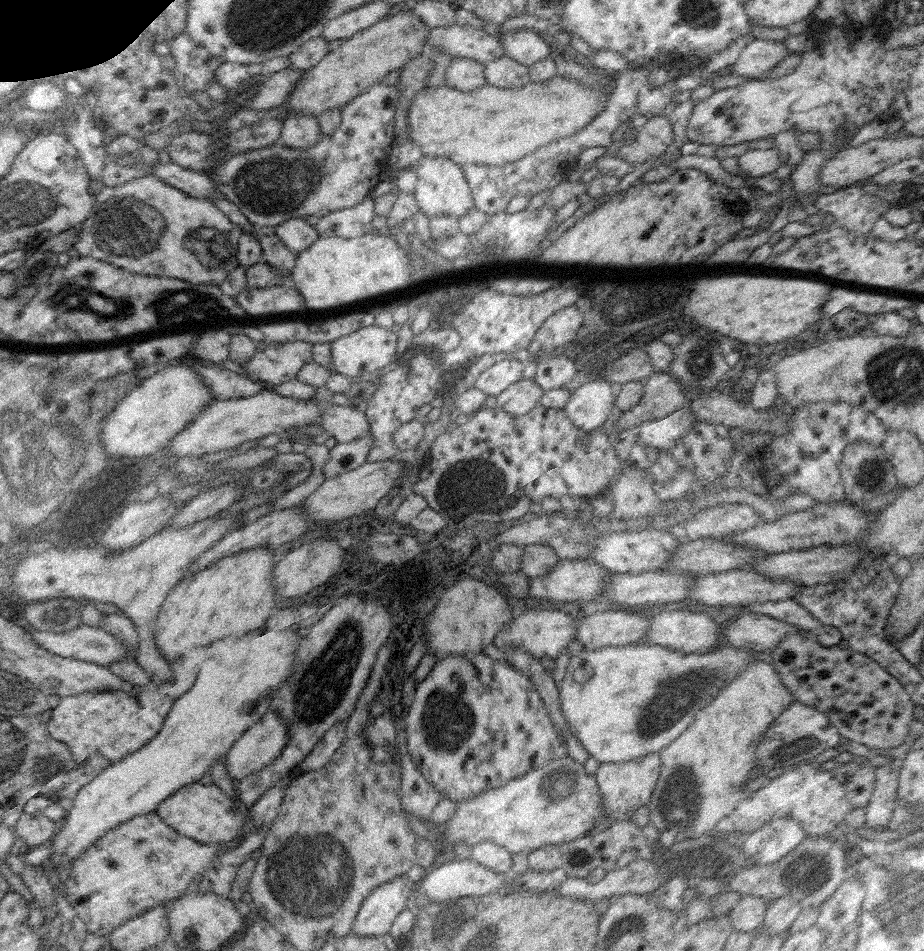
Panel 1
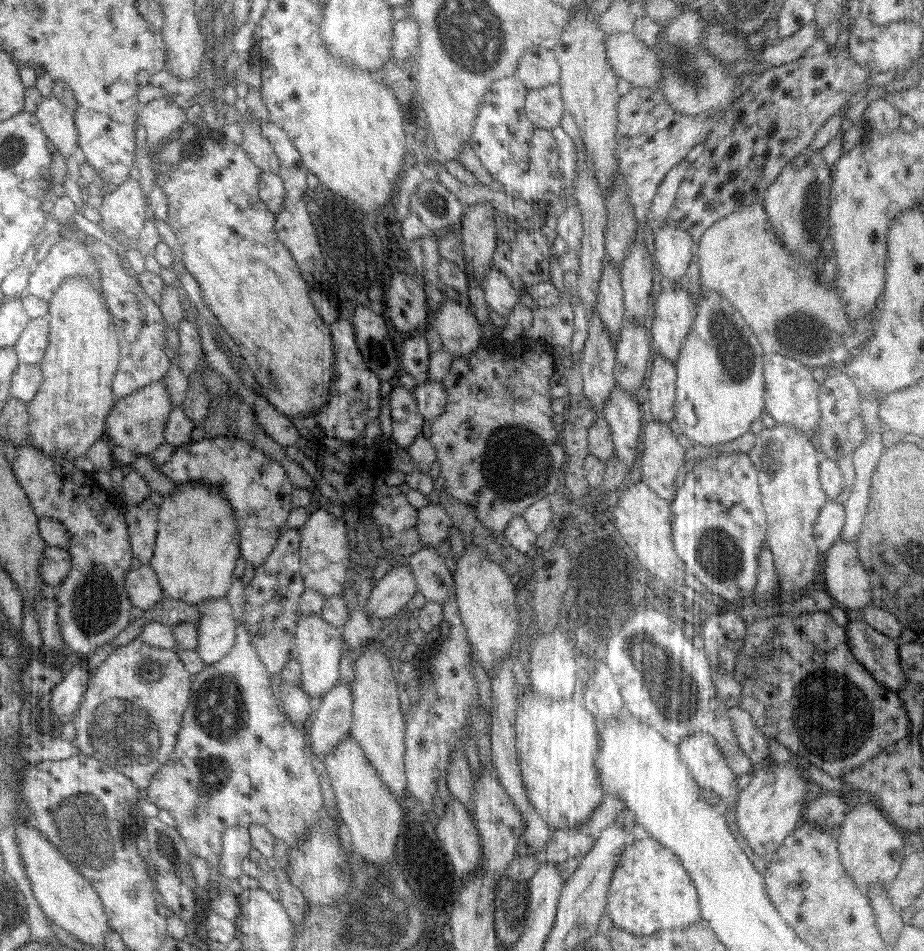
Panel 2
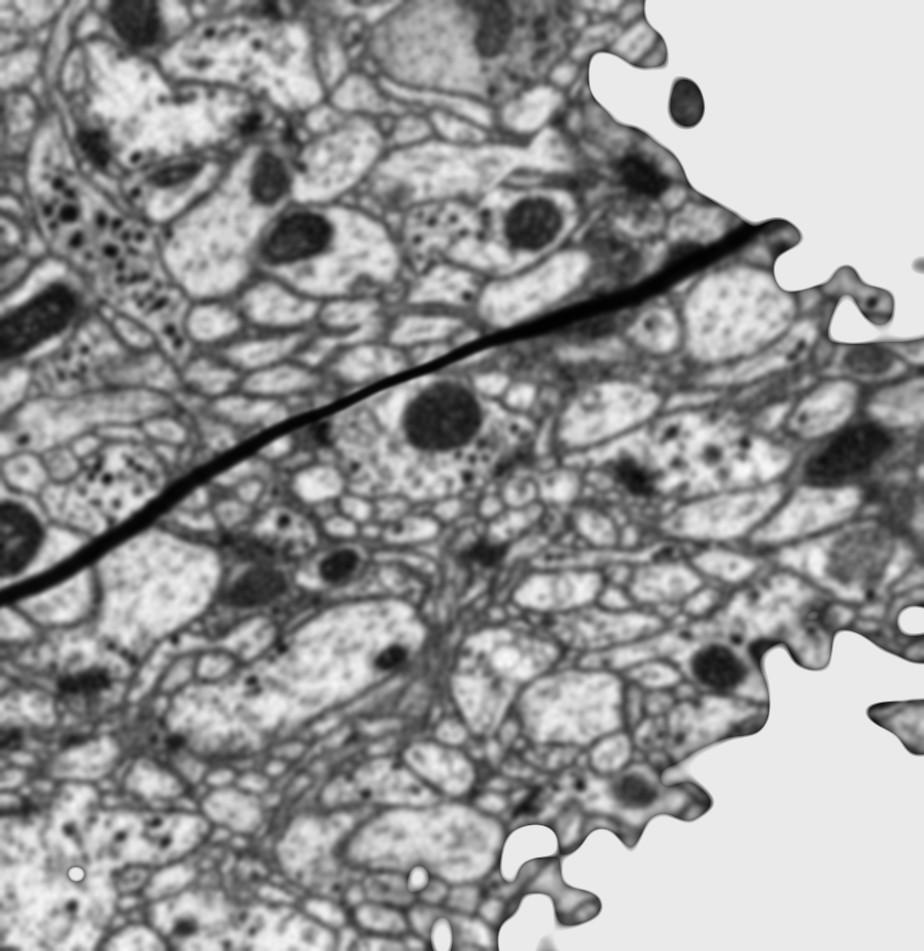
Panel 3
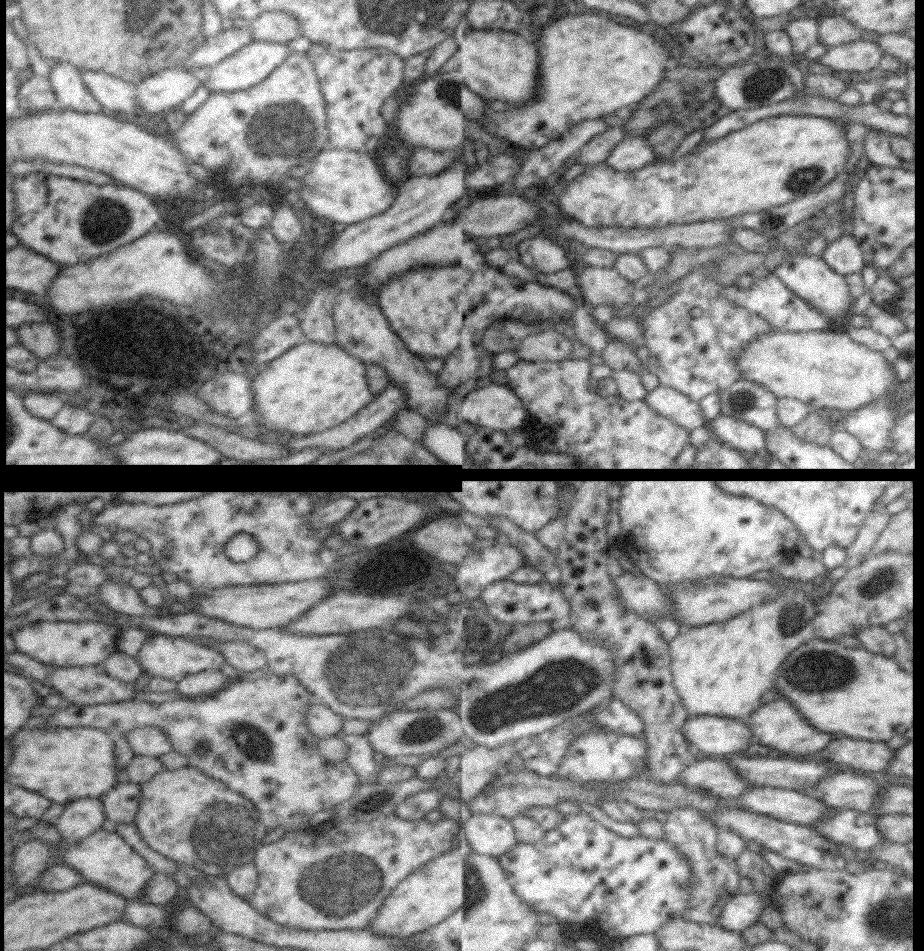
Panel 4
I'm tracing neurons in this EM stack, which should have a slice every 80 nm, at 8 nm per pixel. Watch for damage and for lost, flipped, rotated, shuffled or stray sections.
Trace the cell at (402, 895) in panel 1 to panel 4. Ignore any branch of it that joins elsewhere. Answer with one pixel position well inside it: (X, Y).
(253, 63)

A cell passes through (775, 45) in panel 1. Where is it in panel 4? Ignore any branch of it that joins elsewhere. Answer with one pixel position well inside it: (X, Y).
(556, 343)

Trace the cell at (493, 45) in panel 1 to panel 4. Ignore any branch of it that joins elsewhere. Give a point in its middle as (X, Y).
(781, 444)

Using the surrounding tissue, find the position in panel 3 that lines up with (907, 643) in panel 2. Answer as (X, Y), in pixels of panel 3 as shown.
(583, 49)

